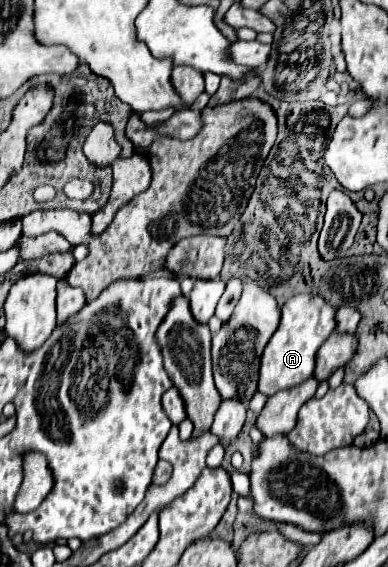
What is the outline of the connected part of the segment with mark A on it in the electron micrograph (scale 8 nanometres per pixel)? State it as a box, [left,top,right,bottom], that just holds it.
[258,294,336,396]

